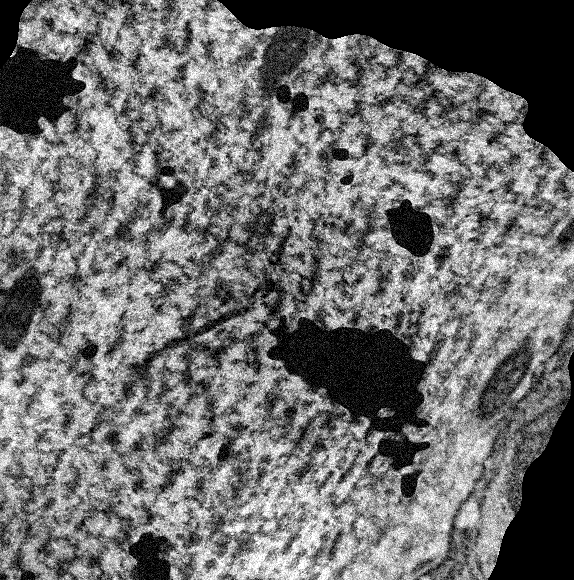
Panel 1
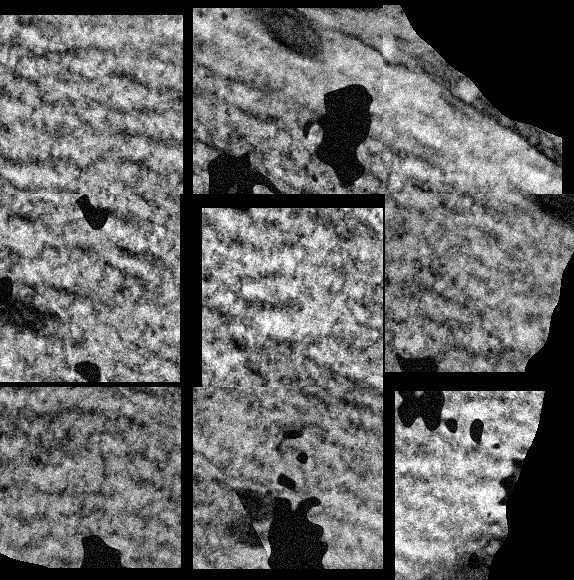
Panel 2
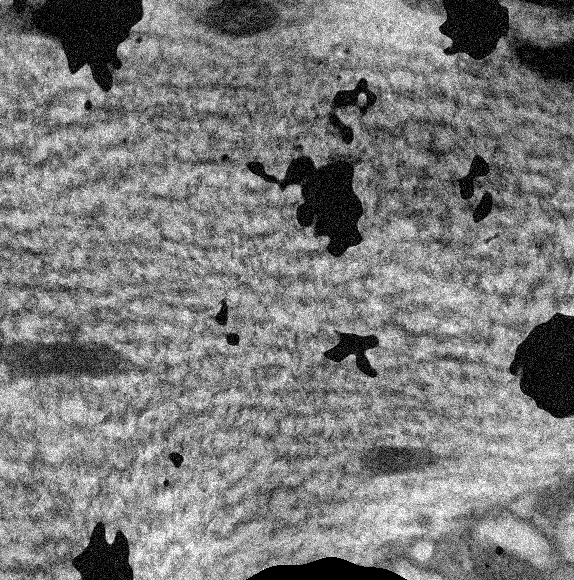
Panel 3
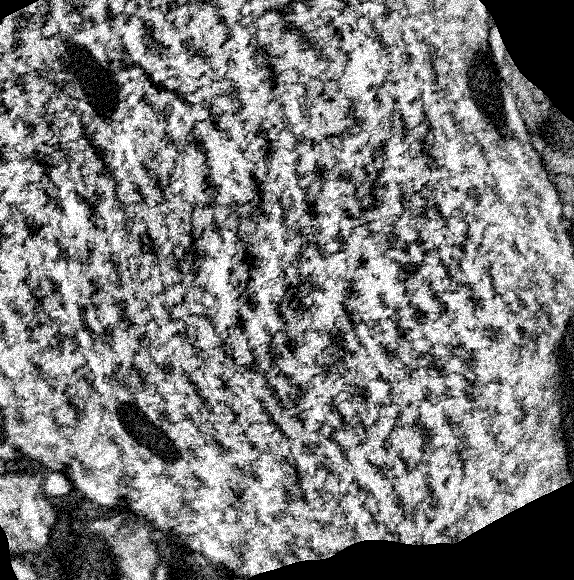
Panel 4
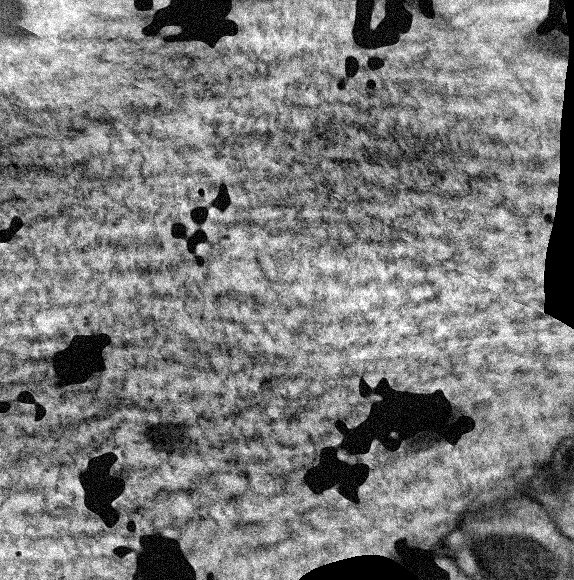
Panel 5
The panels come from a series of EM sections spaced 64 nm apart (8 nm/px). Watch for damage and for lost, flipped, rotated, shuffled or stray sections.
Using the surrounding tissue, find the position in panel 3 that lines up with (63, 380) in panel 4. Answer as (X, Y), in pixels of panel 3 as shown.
(333, 498)

